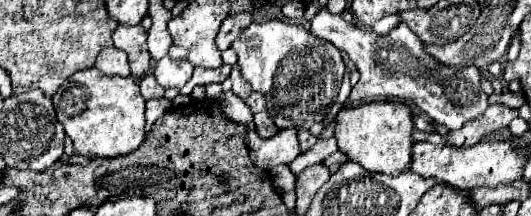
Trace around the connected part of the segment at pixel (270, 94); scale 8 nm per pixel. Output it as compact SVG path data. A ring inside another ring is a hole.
M287 21L253 23L231 43L231 49L237 53L243 79L265 95L269 115L279 129L309 129L313 123L321 123L337 101L345 73L341 53L303 25Z

